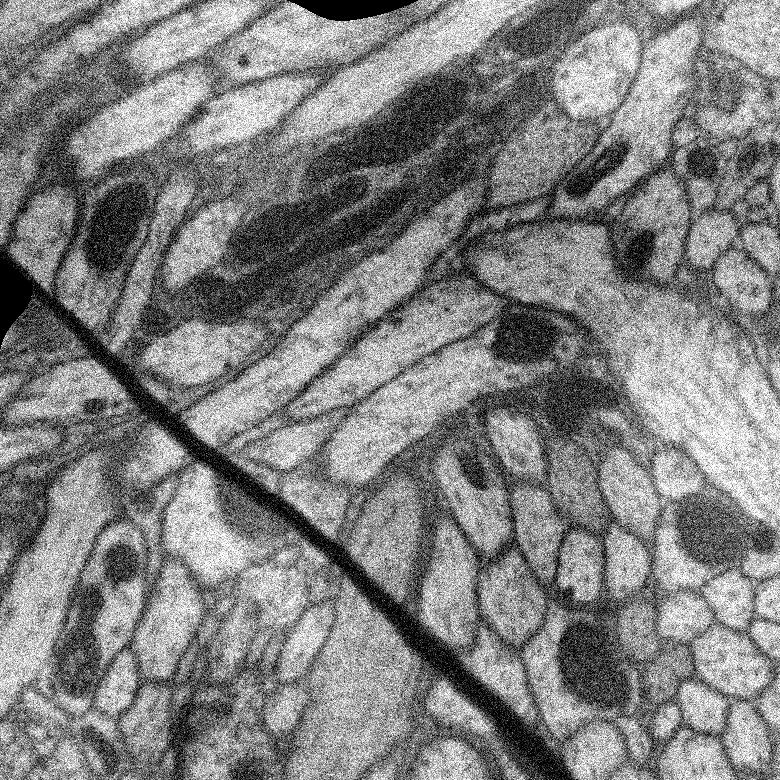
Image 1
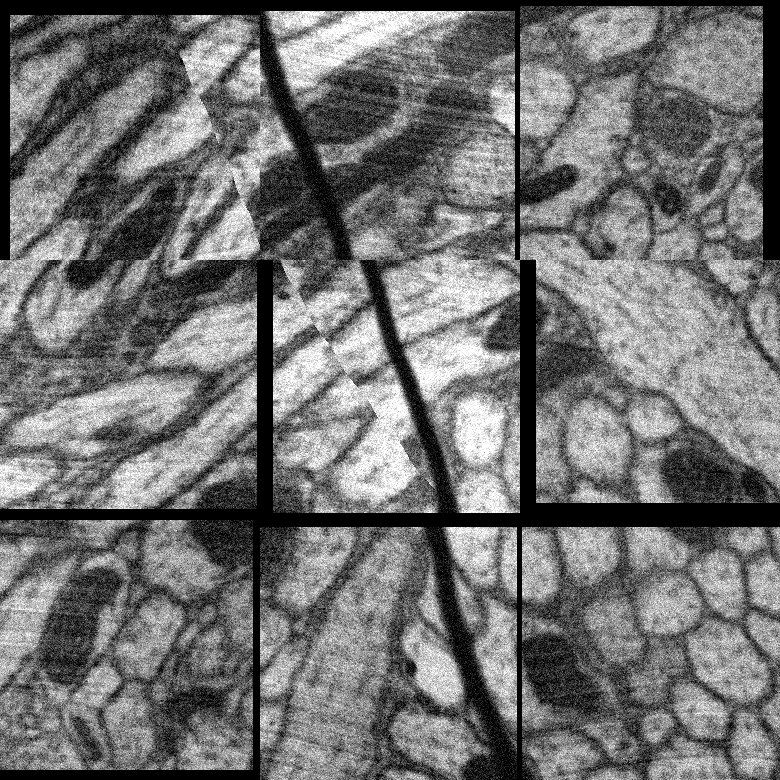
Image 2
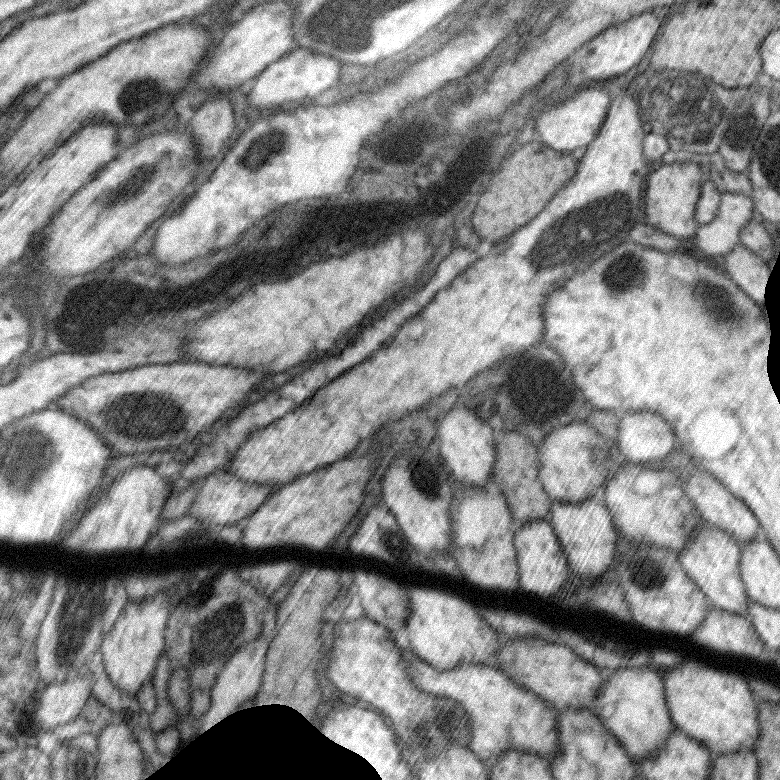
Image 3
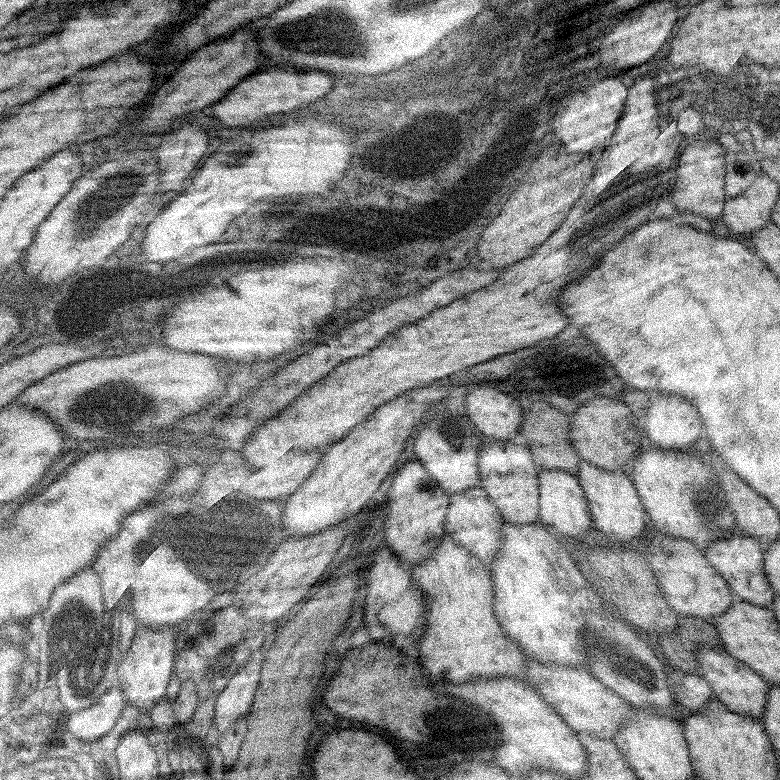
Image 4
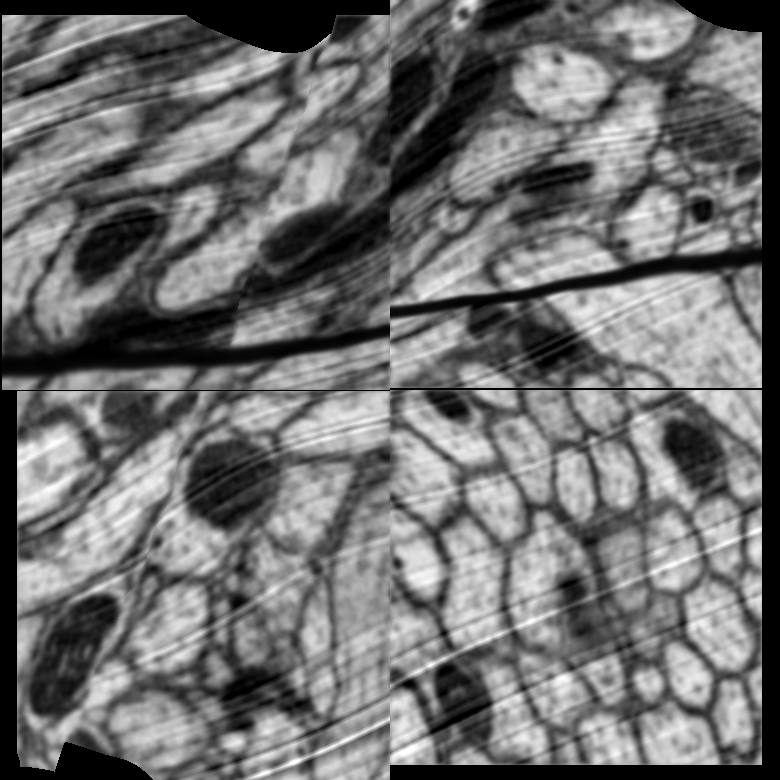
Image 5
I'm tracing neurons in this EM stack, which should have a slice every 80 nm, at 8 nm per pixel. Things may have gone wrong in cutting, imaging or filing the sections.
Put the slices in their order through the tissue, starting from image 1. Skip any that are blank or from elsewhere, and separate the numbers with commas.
1, 2, 5, 4, 3

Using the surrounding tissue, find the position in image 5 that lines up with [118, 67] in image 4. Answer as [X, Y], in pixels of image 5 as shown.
[138, 103]

